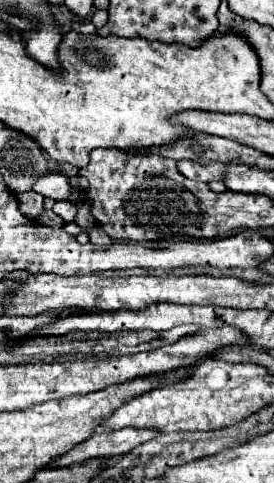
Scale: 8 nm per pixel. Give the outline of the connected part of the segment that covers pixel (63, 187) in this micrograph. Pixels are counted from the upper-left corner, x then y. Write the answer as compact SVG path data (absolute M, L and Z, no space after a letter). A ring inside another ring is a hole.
M50 172L50 174L46 174L46 178L38 178L38 182L34 182L32 190L36 190L42 196L50 196L54 200L66 200L70 196L68 176Z

